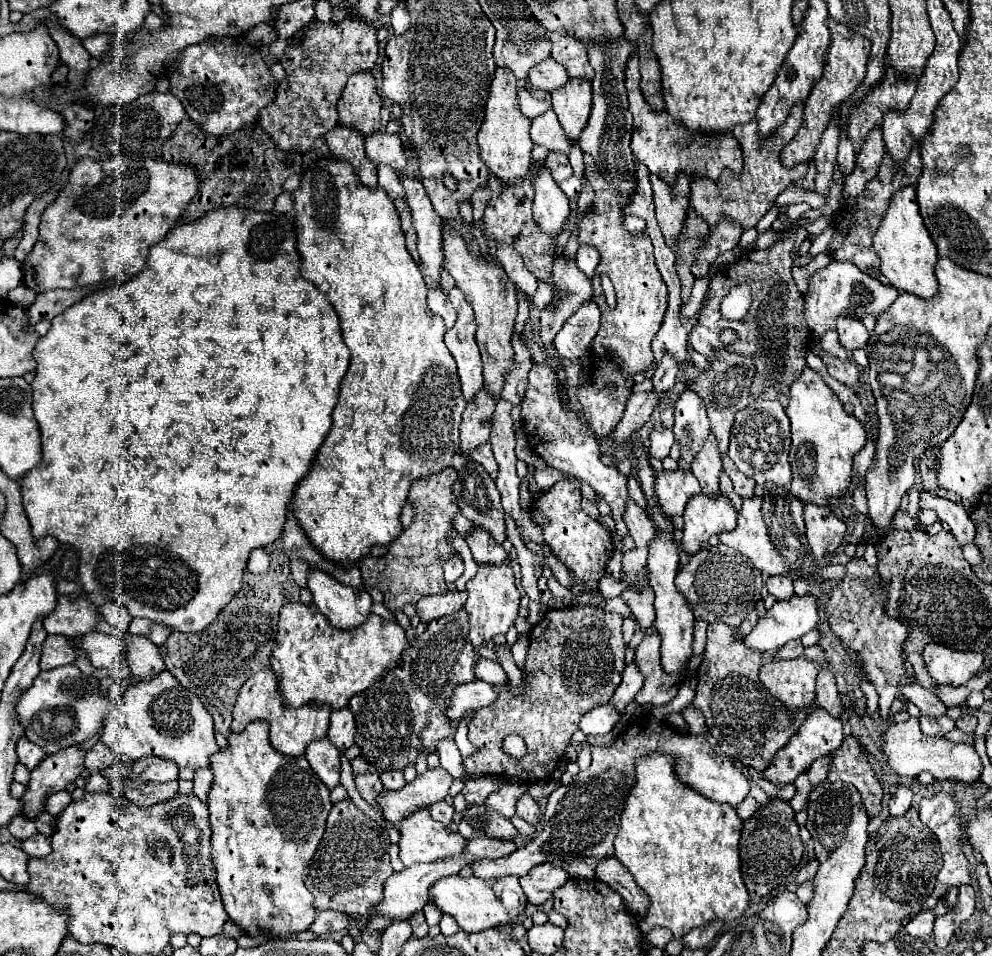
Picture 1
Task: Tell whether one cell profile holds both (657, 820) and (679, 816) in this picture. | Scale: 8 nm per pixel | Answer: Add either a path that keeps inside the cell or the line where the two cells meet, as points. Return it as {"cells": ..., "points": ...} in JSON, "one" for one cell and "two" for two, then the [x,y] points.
{"cells":"one","points":[[668,819]]}

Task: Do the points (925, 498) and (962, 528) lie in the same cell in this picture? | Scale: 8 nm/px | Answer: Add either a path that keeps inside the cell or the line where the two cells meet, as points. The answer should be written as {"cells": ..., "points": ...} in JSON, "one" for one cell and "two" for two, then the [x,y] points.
{"cells":"one","points":[[951,519],[958,527]]}

